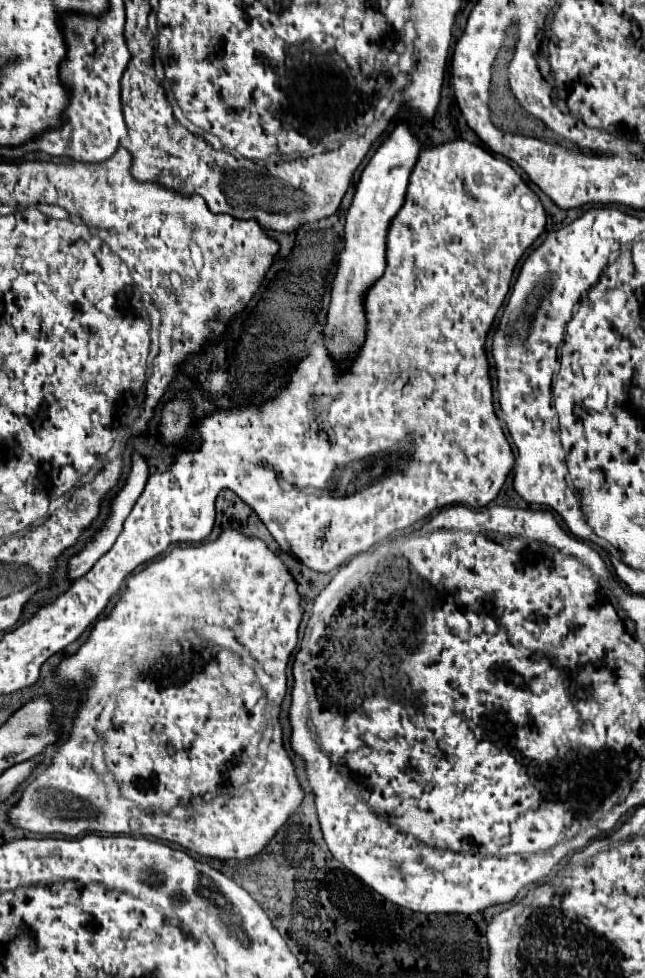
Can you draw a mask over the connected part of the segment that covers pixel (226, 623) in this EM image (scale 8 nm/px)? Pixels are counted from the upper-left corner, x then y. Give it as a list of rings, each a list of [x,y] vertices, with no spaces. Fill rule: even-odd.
[[[225,530],[213,542],[207,540],[203,544],[184,547],[176,545],[165,558],[152,562],[144,570],[131,575],[127,580],[127,589],[123,593],[123,598],[113,608],[113,612],[94,624],[89,642],[85,642],[87,652],[77,652],[75,656],[65,658],[55,670],[55,676],[61,680],[73,684],[85,684],[87,676],[91,676],[95,684],[87,692],[87,700],[79,708],[79,716],[75,718],[71,736],[67,742],[61,742],[61,748],[57,750],[53,764],[33,784],[25,788],[21,802],[11,808],[9,812],[11,824],[37,834],[65,834],[71,838],[87,832],[153,836],[157,840],[173,842],[185,850],[197,852],[201,856],[219,858],[219,860],[229,860],[229,858],[245,860],[261,852],[261,848],[265,848],[265,844],[275,836],[275,832],[285,824],[285,820],[297,810],[297,806],[303,800],[303,792],[301,786],[297,784],[293,762],[287,756],[281,742],[281,724],[279,724],[279,704],[287,690],[285,670],[287,670],[289,654],[297,646],[297,628],[301,624],[301,618],[303,618],[301,598],[297,594],[295,580],[285,568],[285,564],[259,538],[249,538],[235,530]],[[267,698],[271,702],[271,716],[273,716],[271,724],[267,724],[263,716]]]

